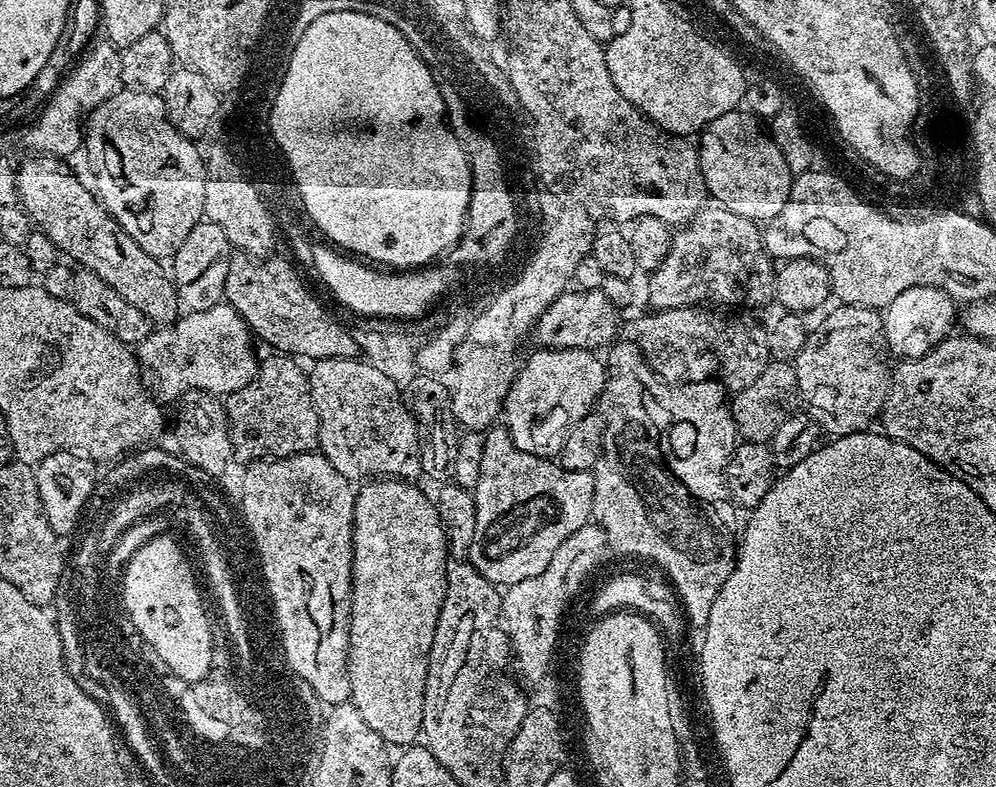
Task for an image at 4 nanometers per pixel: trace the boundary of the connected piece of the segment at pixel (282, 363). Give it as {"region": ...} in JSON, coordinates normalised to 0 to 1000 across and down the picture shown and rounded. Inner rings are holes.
{"region":[[[273,450],[270,457],[262,456],[260,459],[257,479],[243,496],[230,498],[227,504],[227,517],[229,521],[229,553],[233,555],[233,572],[238,586],[256,587],[258,584],[284,584],[287,579],[298,579],[304,574],[315,574],[321,568],[321,537],[319,536],[319,521],[315,521],[315,506],[311,506],[311,490],[309,489],[309,473],[301,469],[289,450]]]}

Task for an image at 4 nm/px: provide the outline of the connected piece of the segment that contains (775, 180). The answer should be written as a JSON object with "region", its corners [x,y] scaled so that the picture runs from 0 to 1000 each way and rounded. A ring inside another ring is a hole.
{"region":[[[740,140],[725,145],[701,173],[703,215],[711,248],[722,263],[737,267],[745,277],[770,282],[789,262],[797,222],[785,201],[785,191],[768,164],[759,159],[750,141]],[[719,253],[719,254],[718,254]]]}

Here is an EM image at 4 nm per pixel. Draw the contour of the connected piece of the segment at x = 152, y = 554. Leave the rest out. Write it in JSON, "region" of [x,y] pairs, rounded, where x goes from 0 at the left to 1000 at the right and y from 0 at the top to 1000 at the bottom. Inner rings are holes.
{"region":[[[172,680],[155,682],[138,699],[124,720],[123,767],[130,788],[140,799],[143,811],[151,816],[171,851],[181,863],[196,867],[209,846],[211,814],[210,774],[205,774],[197,732]]]}

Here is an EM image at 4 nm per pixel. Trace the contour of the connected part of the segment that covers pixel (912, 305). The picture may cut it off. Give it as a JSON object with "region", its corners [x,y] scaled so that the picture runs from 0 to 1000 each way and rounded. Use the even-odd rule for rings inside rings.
{"region":[[[916,365],[914,370],[908,370],[906,375],[898,379],[886,400],[888,432],[893,449],[903,456],[916,456],[930,451],[941,437],[951,431],[957,421],[956,407],[959,402],[961,405],[962,389],[955,376],[941,366]]]}

